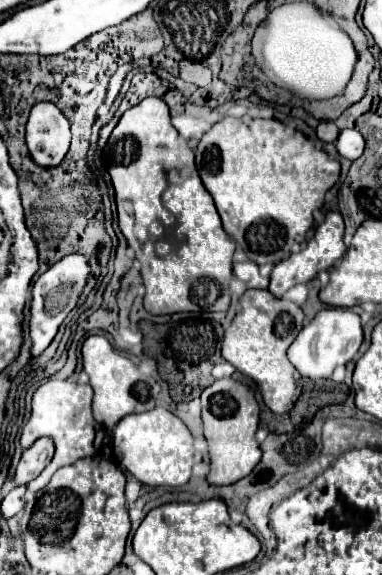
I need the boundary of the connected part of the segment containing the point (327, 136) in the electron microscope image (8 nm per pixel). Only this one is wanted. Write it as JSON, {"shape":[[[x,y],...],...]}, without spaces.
{"shape":[[[321,122],[317,126],[317,136],[323,140],[323,142],[335,142],[337,136],[339,136],[339,128],[333,124],[333,122]]]}

